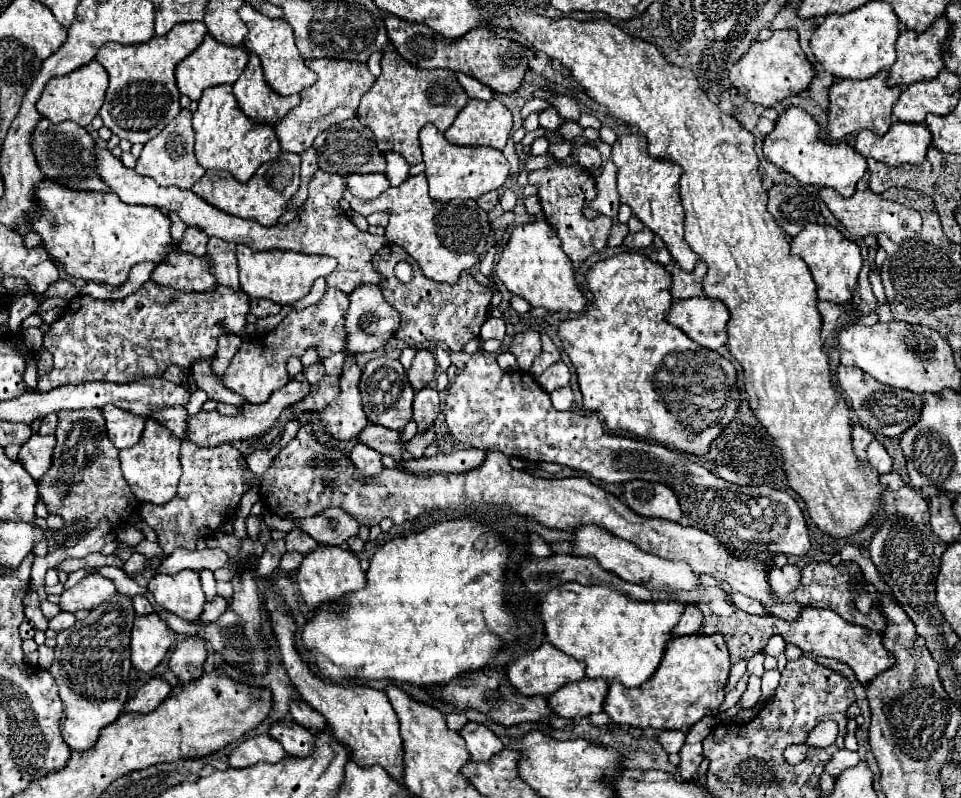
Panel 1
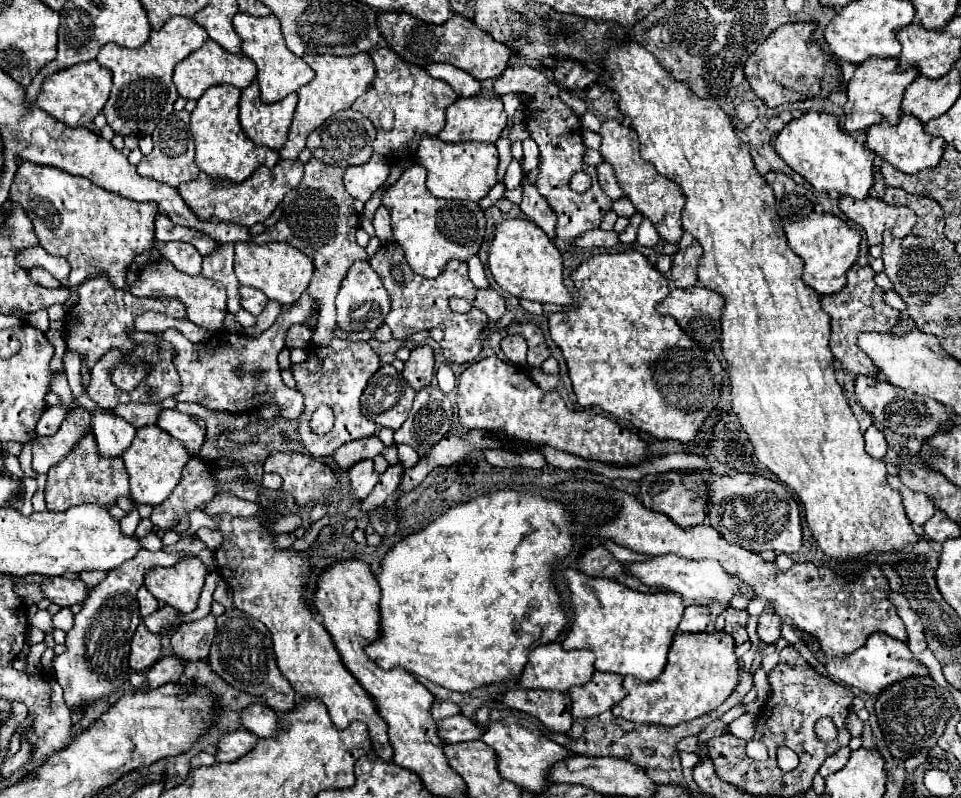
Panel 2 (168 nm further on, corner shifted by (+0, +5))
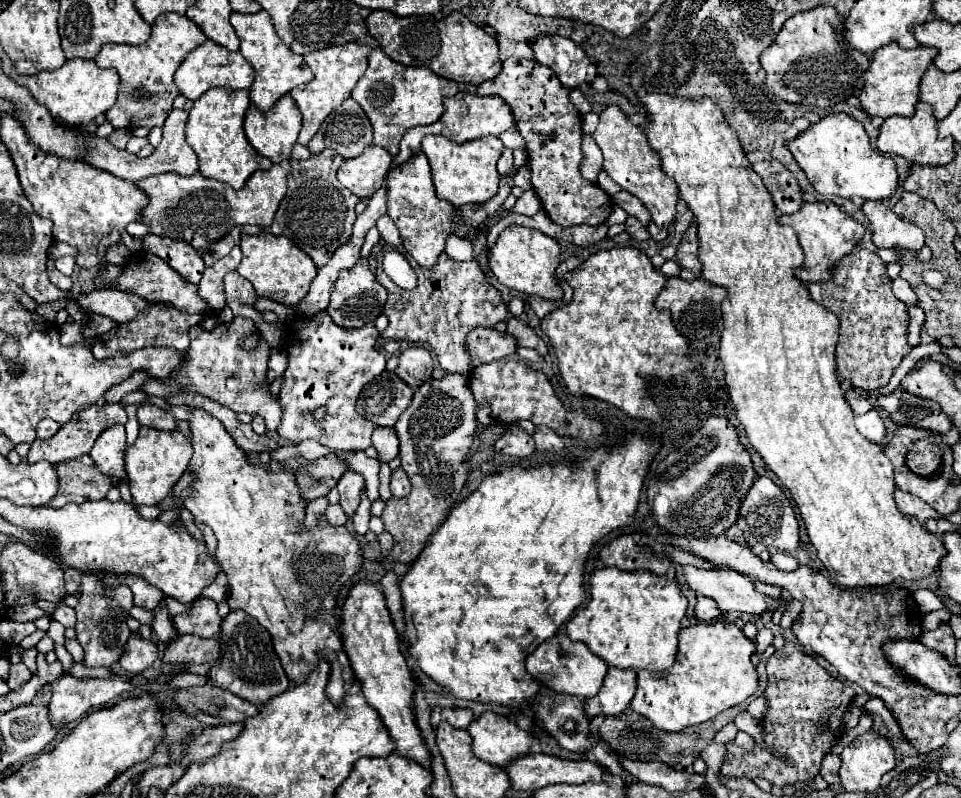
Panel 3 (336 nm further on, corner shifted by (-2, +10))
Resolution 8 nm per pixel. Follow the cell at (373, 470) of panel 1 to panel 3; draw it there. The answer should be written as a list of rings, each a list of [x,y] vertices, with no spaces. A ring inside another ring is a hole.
[[[345,471],[341,481],[337,483],[337,489],[341,495],[341,507],[347,513],[347,517],[355,515],[363,487],[365,487],[365,479],[355,471]]]

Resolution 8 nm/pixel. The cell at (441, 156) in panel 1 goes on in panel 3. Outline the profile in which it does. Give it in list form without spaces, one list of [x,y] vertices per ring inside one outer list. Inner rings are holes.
[[[427,135],[421,143],[421,149],[429,159],[439,199],[445,199],[455,207],[461,207],[467,203],[485,203],[497,193],[499,173],[495,165],[503,151],[503,143],[497,137],[483,137],[457,145],[445,137]]]

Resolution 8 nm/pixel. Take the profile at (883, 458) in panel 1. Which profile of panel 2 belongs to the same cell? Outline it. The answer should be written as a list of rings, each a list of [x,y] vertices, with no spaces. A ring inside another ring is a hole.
[[[869,426],[869,430],[863,436],[865,436],[865,450],[867,450],[867,454],[877,458],[877,460],[883,460],[885,454],[887,454],[887,442],[885,442],[883,434],[875,426]]]

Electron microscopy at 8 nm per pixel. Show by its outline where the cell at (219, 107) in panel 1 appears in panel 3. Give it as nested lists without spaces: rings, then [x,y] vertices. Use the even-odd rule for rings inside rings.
[[[209,89],[201,95],[187,119],[185,137],[191,149],[197,153],[199,171],[205,177],[217,179],[221,183],[229,183],[233,189],[241,189],[253,171],[271,169],[271,161],[261,157],[247,141],[243,131],[243,117],[249,109],[249,91],[233,91],[233,89]]]

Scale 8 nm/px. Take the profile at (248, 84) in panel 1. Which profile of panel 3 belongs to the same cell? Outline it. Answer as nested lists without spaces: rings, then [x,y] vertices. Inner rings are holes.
[[[283,95],[267,113],[261,113],[251,105],[245,115],[245,133],[249,143],[259,155],[273,163],[281,163],[291,157],[299,131],[301,113],[289,95]]]

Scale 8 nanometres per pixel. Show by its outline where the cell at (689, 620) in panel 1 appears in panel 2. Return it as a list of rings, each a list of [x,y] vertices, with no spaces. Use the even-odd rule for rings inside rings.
[[[687,606],[685,616],[679,624],[679,632],[703,632],[709,624],[709,608],[707,606]]]

